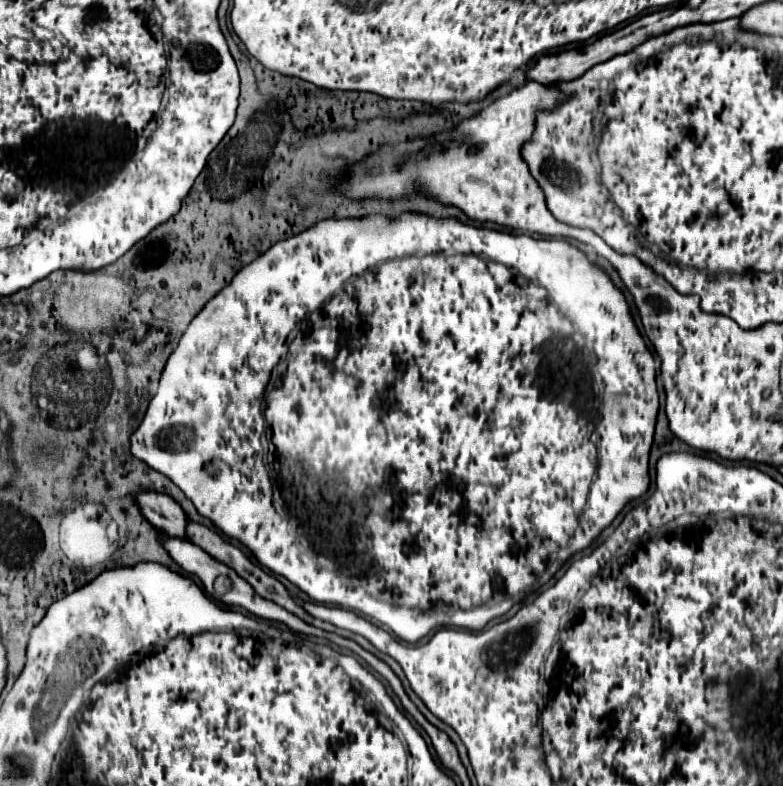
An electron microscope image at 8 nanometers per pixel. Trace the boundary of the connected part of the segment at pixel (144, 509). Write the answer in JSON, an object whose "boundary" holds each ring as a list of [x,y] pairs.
{"boundary":[[[142,491],[138,495],[138,507],[142,517],[156,529],[168,533],[170,537],[184,537],[186,513],[182,507],[166,493]]]}

